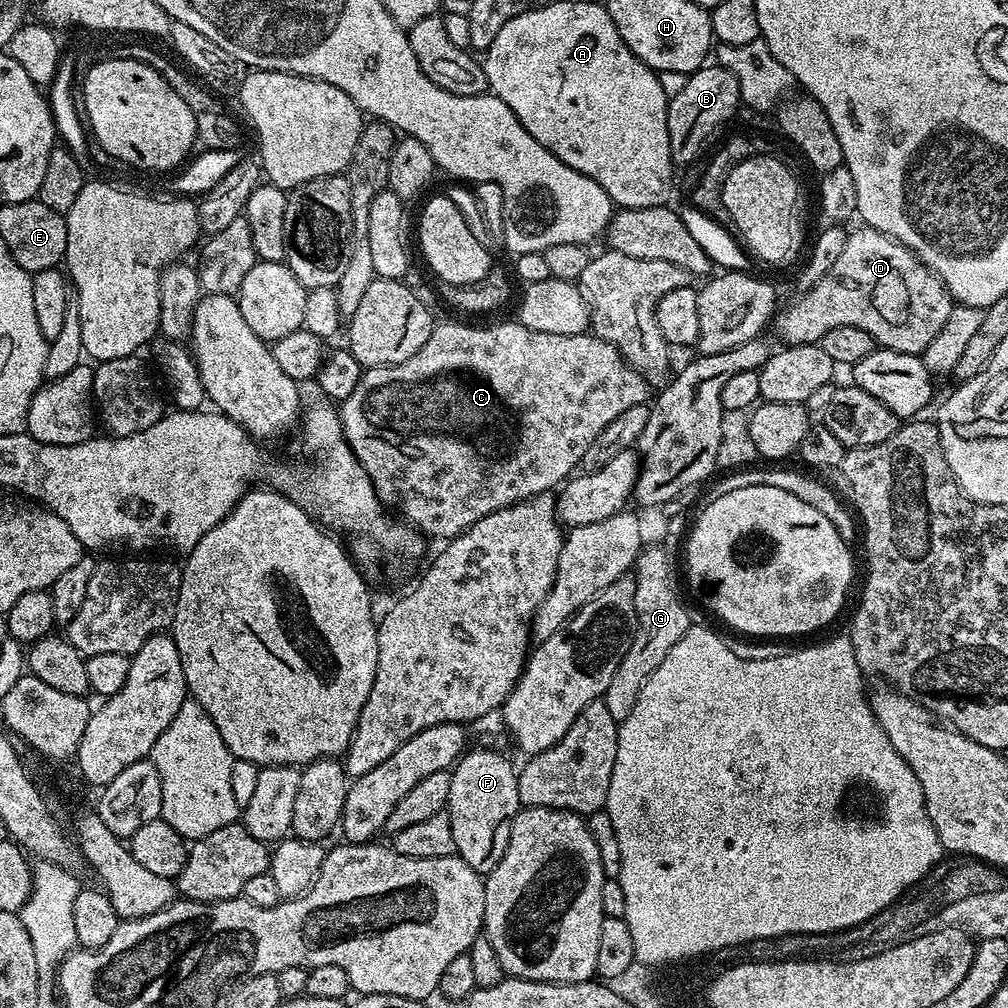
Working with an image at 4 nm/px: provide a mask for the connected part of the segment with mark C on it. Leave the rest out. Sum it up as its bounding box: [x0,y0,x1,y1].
[338,322,649,542]

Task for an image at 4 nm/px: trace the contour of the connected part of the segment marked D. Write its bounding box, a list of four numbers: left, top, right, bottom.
[774,226,954,356]

